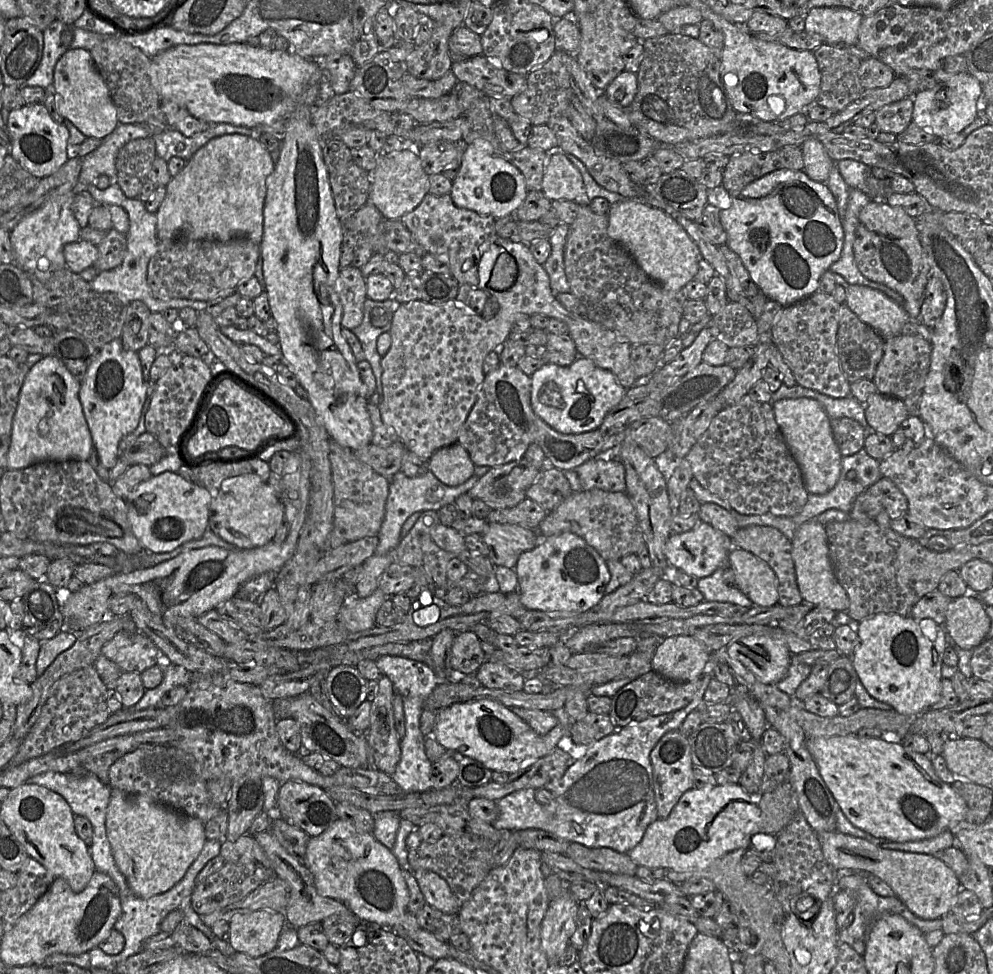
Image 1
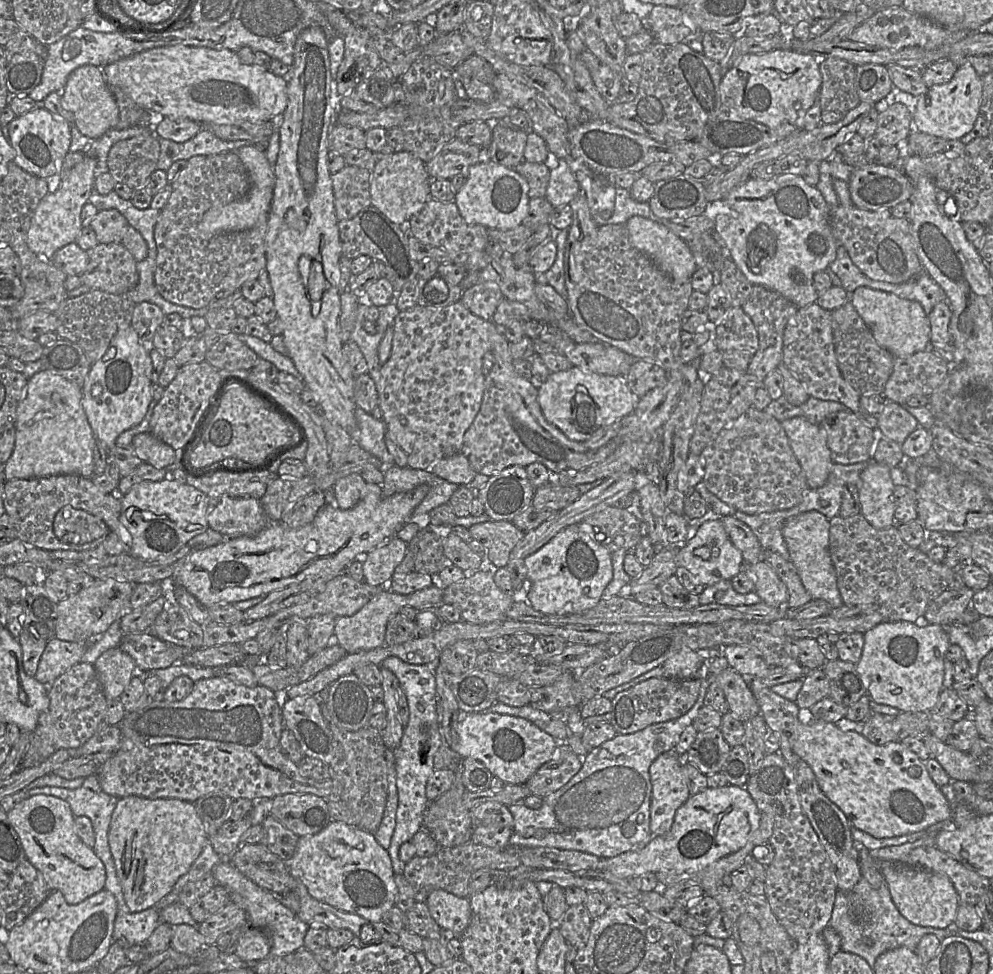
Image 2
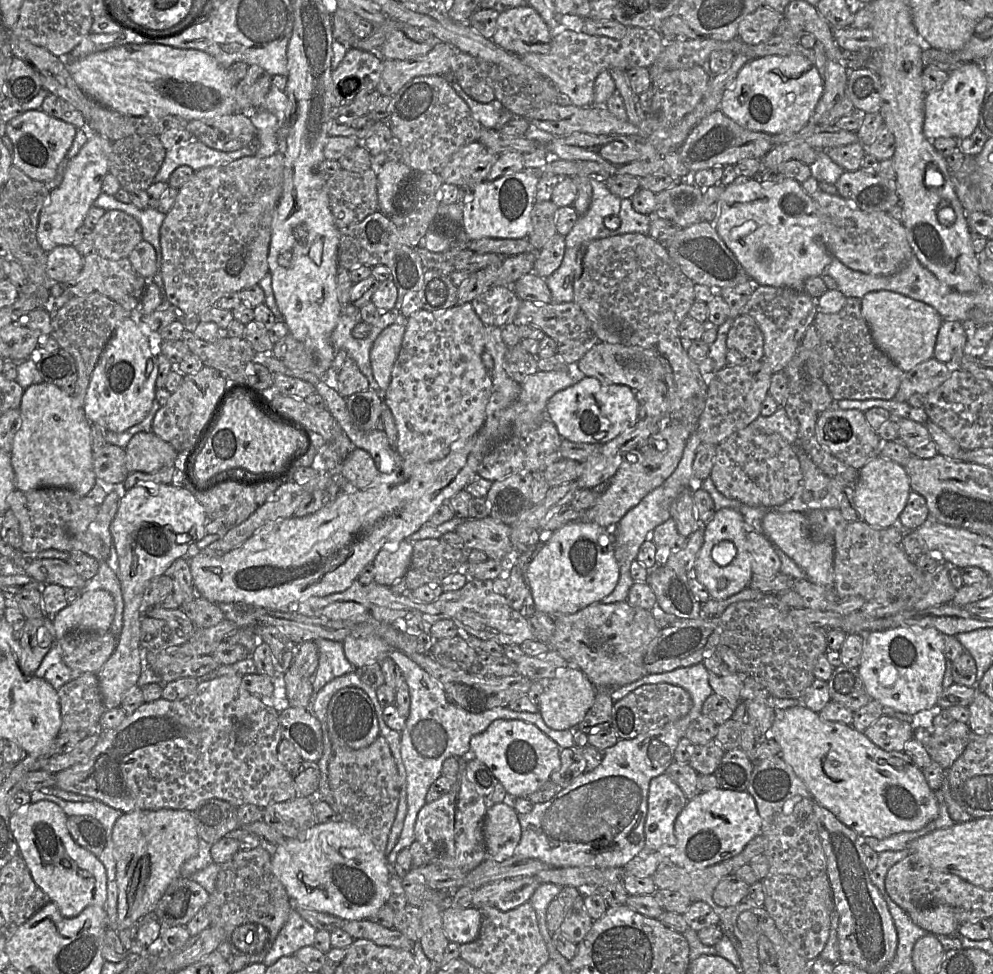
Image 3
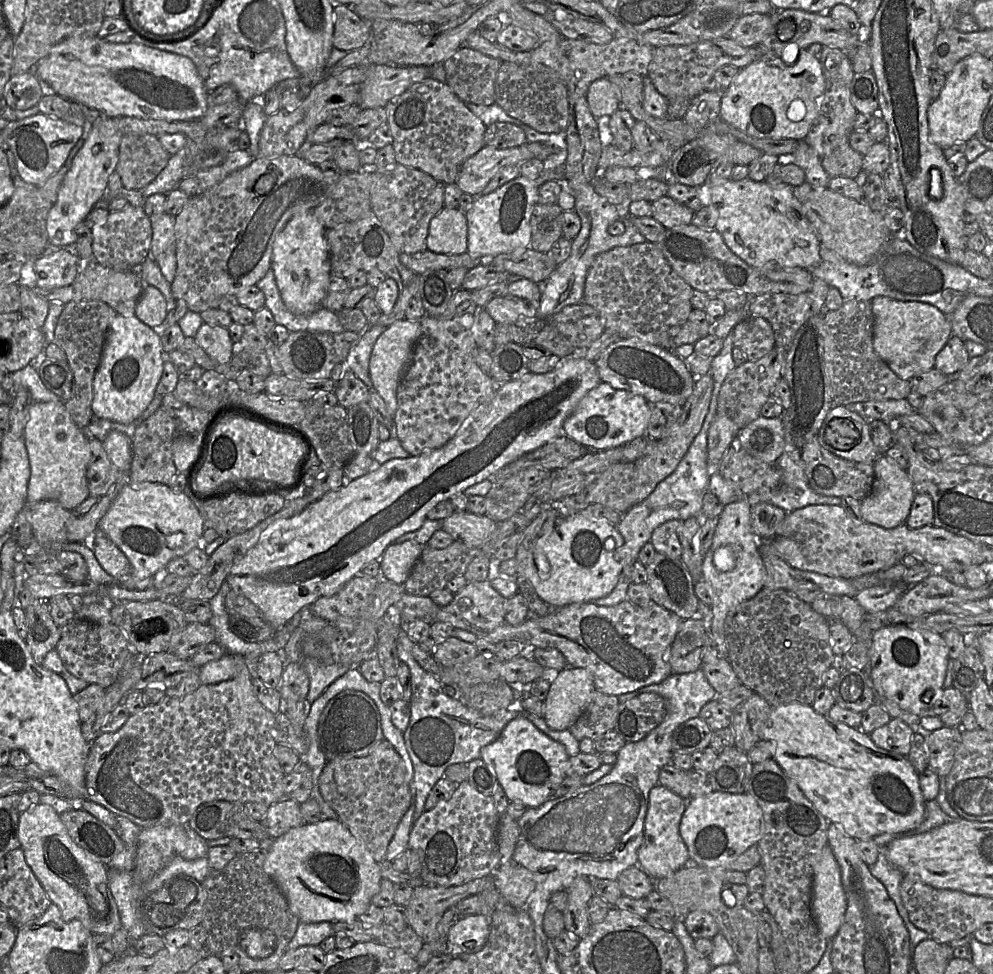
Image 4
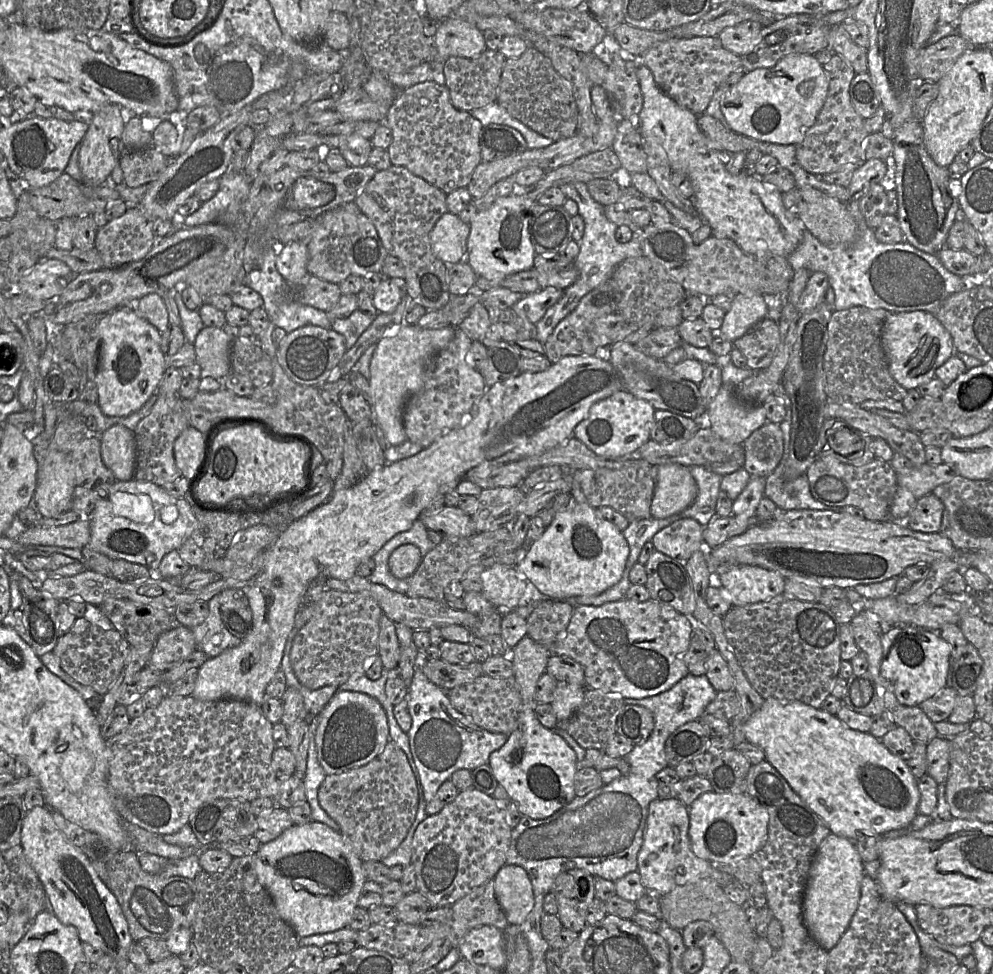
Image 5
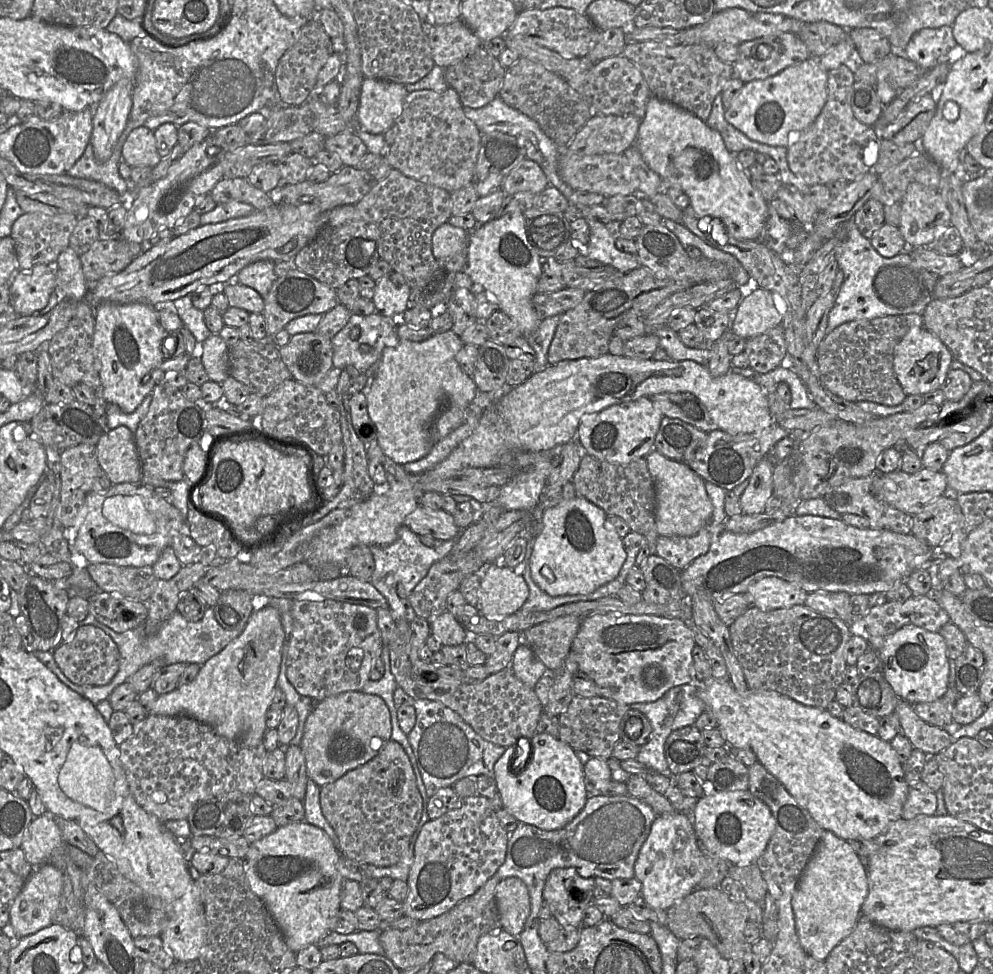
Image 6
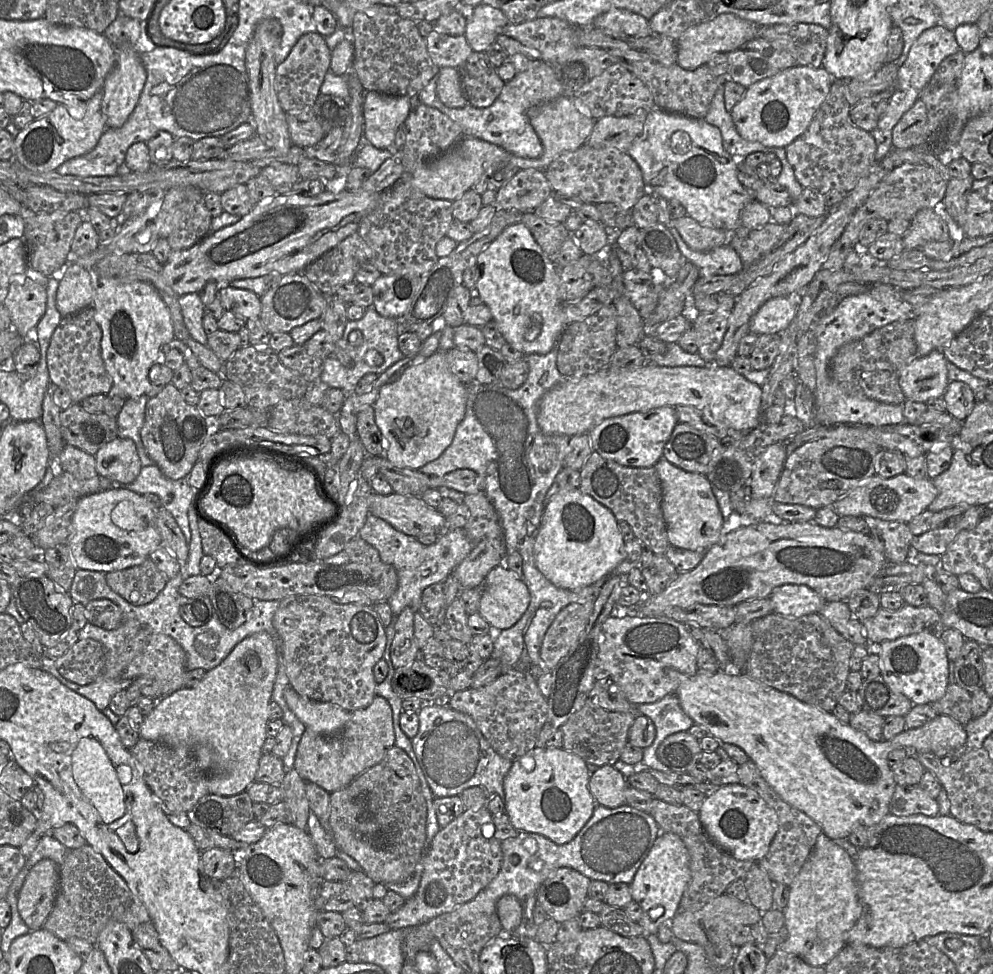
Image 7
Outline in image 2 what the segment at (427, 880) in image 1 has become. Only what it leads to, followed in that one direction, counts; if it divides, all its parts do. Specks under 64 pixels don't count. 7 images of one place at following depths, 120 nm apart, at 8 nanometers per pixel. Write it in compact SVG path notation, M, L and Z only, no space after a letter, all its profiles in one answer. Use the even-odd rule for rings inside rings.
M437 889L428 895L426 905L445 935L459 937L470 923L471 907L468 898Z

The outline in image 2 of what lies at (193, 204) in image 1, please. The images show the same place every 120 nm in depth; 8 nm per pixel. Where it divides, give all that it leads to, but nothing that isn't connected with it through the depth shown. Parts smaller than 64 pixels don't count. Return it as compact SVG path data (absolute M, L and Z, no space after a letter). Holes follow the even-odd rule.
M252 145L237 148L233 152L244 165L250 180L250 188L247 194L240 200L224 206L212 207L202 217L199 223L199 231L202 234L220 234L229 232L240 232L251 229L256 225L260 215L269 212L272 201L275 175L265 154Z

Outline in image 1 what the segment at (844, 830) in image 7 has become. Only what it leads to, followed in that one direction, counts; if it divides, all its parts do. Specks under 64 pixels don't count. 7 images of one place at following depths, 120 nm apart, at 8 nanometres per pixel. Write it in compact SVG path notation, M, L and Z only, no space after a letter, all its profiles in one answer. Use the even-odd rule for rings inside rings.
M849 734L808 737L806 745L821 777L844 815L855 827L874 837L892 842L931 838L961 821L967 813L966 802L953 785L943 782L936 775L931 759L925 754L906 750L899 742Z

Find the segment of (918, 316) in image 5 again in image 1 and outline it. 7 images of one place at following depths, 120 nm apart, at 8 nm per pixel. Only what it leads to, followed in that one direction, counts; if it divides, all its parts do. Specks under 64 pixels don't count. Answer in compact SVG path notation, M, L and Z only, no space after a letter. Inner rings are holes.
M849 285L845 303L883 339L901 334L903 326L910 320L907 312L894 300L868 286Z

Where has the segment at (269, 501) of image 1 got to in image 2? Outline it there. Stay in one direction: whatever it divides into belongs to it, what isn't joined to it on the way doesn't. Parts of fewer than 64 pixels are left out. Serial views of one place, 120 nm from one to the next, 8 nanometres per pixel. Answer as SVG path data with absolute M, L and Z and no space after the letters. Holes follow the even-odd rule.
M222 496L221 499L218 501L218 503L212 508L212 510L209 512L208 517L207 517L207 523L208 527L221 533L226 539L231 539L231 538L237 538L241 536L253 536L270 526L271 524L280 524L280 523L271 523L266 516L265 512L262 509L260 500L250 498L250 497L230 497L230 496Z

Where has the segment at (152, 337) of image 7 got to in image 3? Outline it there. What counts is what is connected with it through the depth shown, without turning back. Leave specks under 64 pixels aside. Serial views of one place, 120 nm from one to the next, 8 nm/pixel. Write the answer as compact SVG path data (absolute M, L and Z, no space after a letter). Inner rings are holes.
M132 313L130 318L122 321L107 342L90 378L87 388L84 413L93 425L98 425L106 431L121 433L140 423L150 411L155 399L158 363L151 353L149 332L140 321L141 313Z

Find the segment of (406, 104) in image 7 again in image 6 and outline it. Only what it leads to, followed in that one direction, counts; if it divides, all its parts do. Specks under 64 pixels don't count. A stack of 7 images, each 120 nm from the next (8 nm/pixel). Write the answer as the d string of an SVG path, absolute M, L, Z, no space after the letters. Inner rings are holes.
M365 78L356 115L356 128L383 135L401 115L408 94L403 84Z

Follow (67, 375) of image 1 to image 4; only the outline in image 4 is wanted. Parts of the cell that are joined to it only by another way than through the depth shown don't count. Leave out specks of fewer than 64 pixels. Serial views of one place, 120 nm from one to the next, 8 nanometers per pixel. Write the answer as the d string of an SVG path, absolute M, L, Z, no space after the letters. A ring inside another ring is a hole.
M34 402L30 408L23 434L31 469L27 504L54 500L73 510L90 496L86 477L91 458L89 439L71 419L65 402Z

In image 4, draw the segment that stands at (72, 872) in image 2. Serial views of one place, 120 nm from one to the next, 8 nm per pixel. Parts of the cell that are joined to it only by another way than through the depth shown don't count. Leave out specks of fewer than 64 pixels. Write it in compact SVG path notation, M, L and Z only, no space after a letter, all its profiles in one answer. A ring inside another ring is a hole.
M37 804L21 812L18 820L18 839L26 863L40 882L50 901L59 908L63 921L79 920L91 934L113 936L122 927L116 902L108 887L106 866L94 860L71 839L60 819L60 814L53 807L47 804Z

